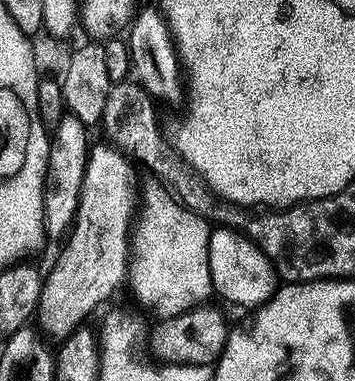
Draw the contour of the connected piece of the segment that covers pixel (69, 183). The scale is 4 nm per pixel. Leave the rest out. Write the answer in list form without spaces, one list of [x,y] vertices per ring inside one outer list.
[[[66,113],[51,132],[48,171],[44,175],[44,217],[47,242],[59,244],[65,238],[66,232],[76,218],[76,210],[80,208],[82,181],[86,173],[90,150],[88,131],[89,128],[82,121],[78,121],[78,117]]]

